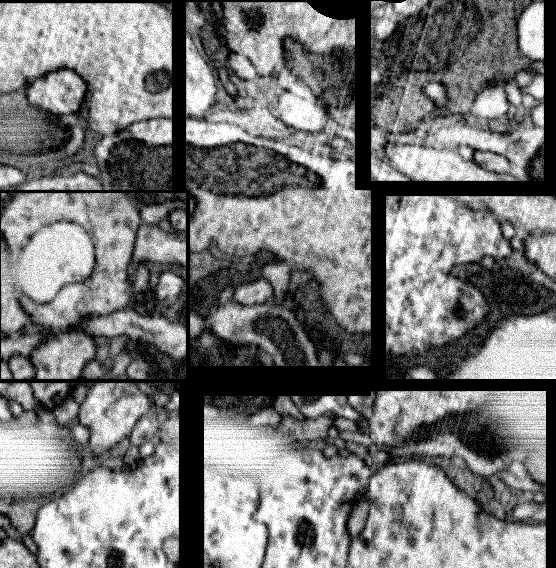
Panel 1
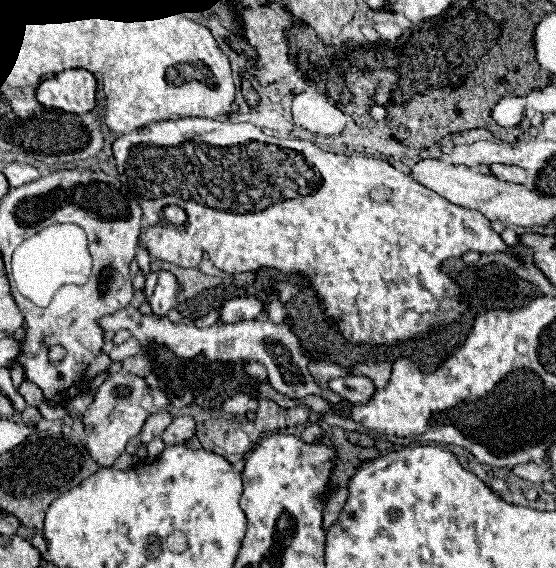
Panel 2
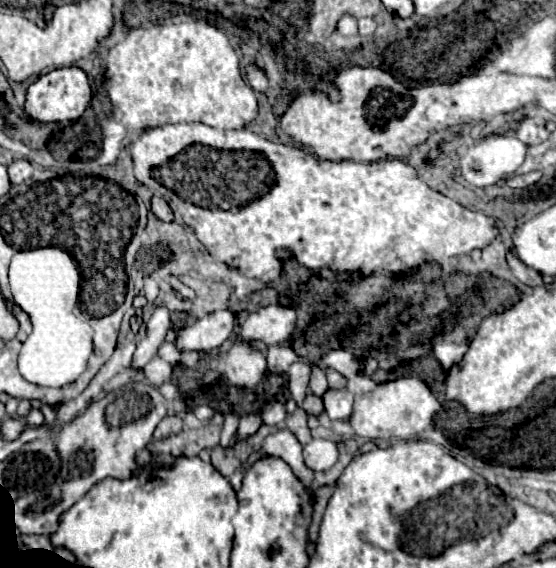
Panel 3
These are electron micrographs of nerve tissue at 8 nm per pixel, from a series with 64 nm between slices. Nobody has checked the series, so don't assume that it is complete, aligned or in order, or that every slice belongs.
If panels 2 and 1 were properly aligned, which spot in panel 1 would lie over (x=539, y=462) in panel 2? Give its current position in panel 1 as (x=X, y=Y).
(x=528, y=474)

